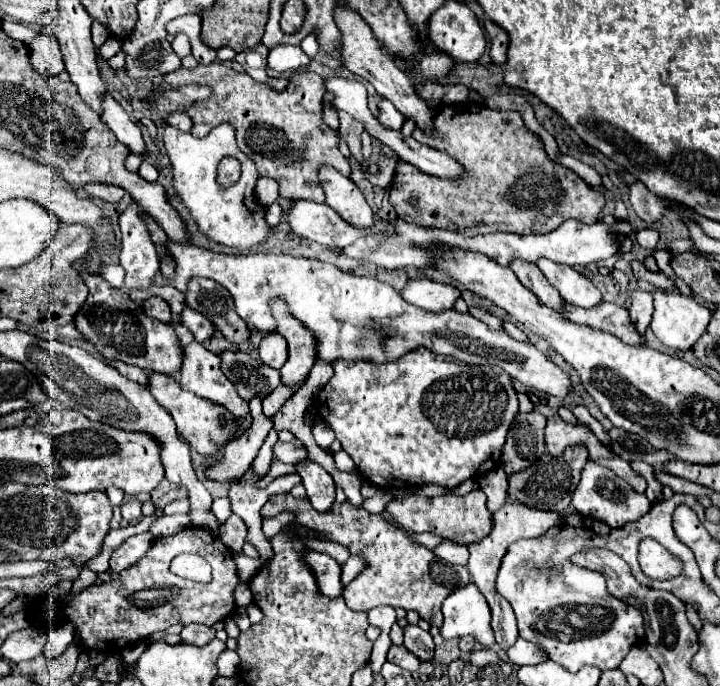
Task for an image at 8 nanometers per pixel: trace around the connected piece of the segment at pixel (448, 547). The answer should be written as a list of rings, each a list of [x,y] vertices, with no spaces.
[[[441,541],[433,553],[451,563],[451,565],[467,565],[467,559],[469,559],[469,553],[467,553],[467,547],[465,545],[457,545],[457,543],[451,543],[451,541]]]

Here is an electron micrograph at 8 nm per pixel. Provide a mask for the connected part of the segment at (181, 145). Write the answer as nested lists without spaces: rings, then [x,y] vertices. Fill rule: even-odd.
[[[217,125],[203,139],[197,139],[191,133],[183,133],[175,127],[165,127],[163,141],[173,165],[173,183],[177,195],[191,209],[201,233],[217,243],[237,249],[249,249],[267,239],[271,227],[265,223],[265,207],[259,205],[253,195],[255,181],[259,179],[257,169],[253,161],[237,149],[235,129],[231,125]],[[223,157],[235,157],[241,163],[241,177],[229,187],[217,183],[217,167]]]

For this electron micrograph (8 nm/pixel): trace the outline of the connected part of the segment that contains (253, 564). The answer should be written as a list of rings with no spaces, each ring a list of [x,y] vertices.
[[[245,553],[237,555],[235,557],[235,563],[237,563],[237,575],[239,575],[239,581],[251,581],[253,575],[259,571],[261,563],[259,559],[249,559]]]

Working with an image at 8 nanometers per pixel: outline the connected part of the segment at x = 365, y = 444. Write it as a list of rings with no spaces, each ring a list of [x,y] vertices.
[[[417,347],[391,363],[337,359],[333,361],[333,371],[329,383],[317,393],[315,411],[319,419],[331,425],[343,451],[373,487],[391,489],[435,483],[453,489],[499,465],[507,431],[519,413],[517,391],[503,369],[465,365],[449,355]]]

